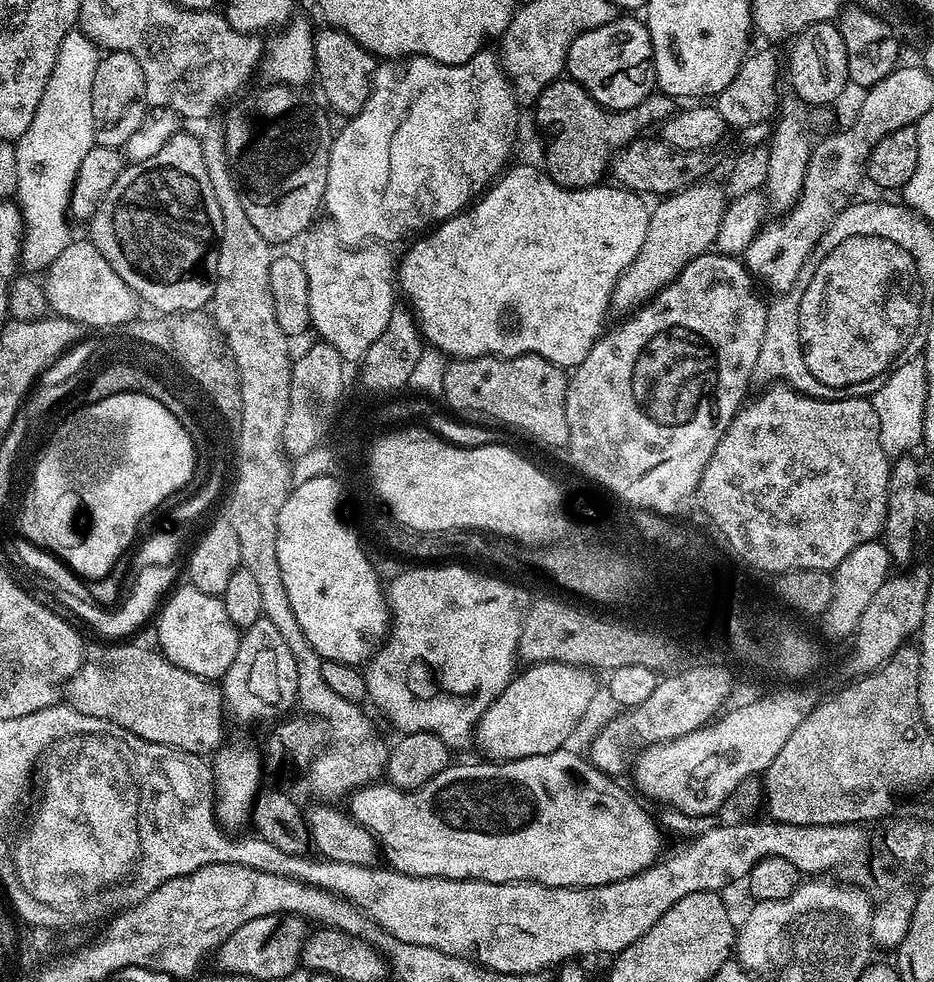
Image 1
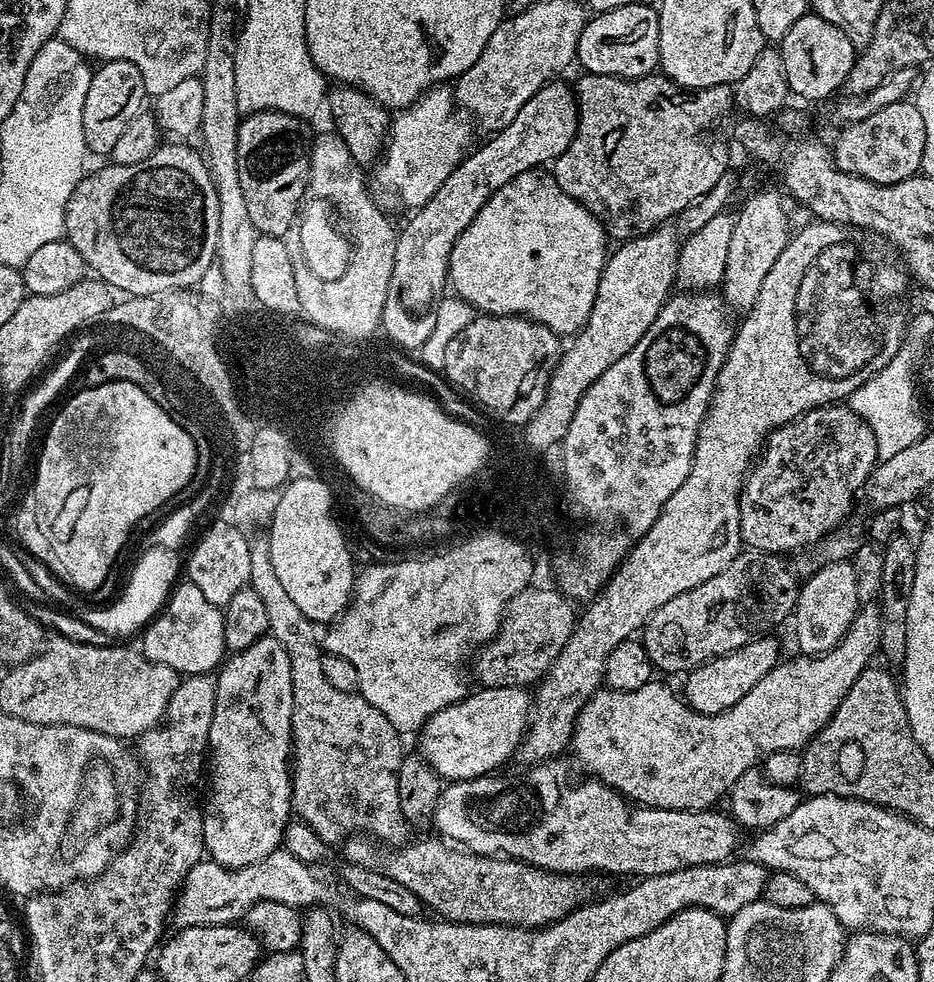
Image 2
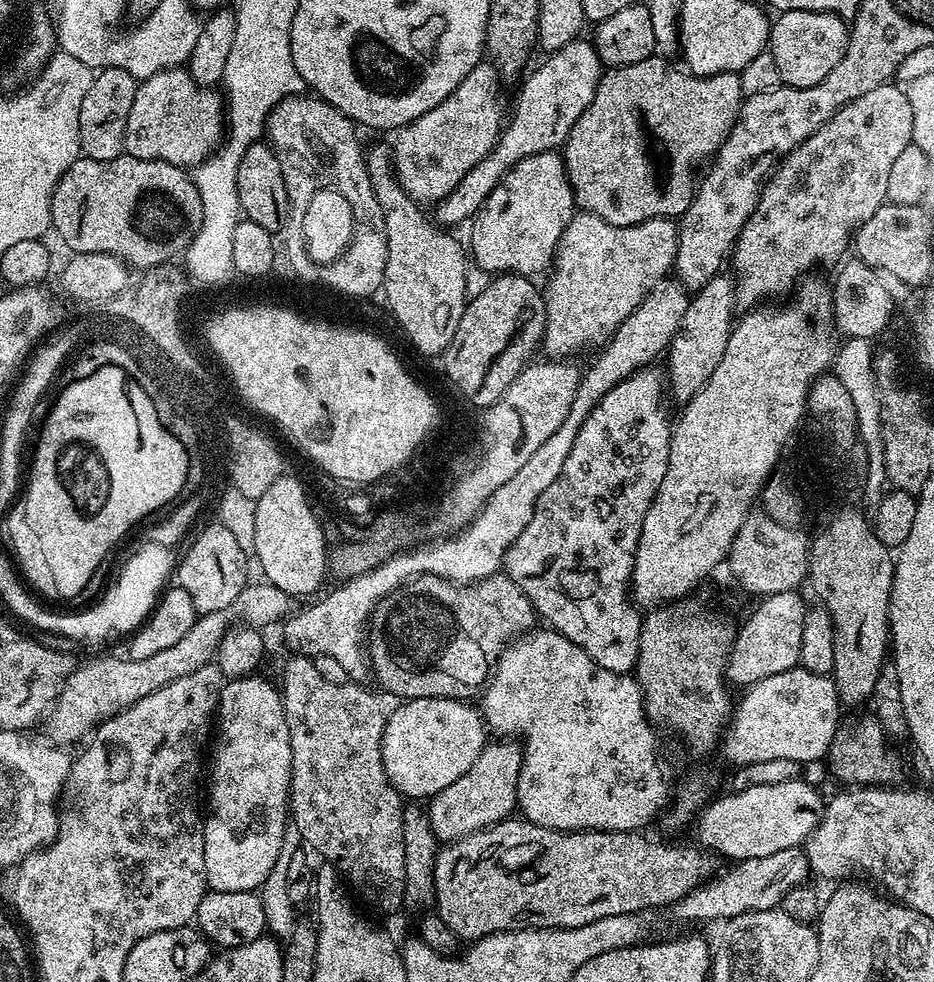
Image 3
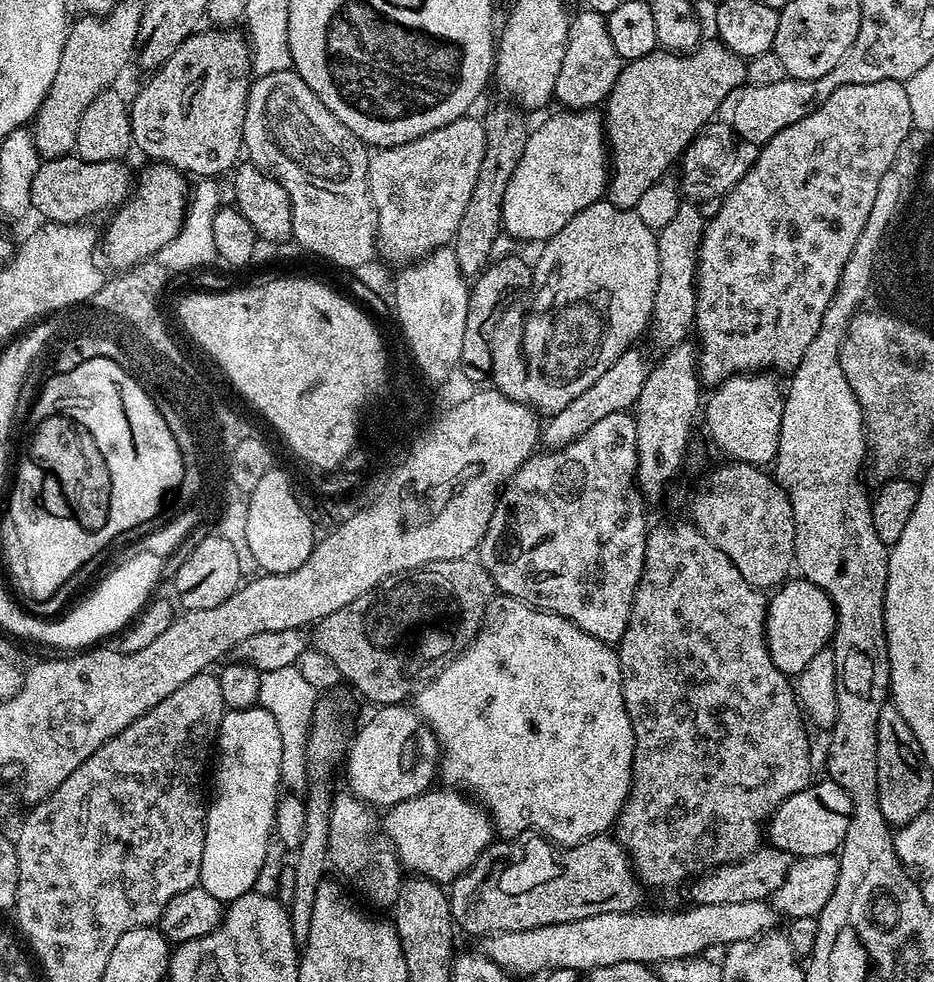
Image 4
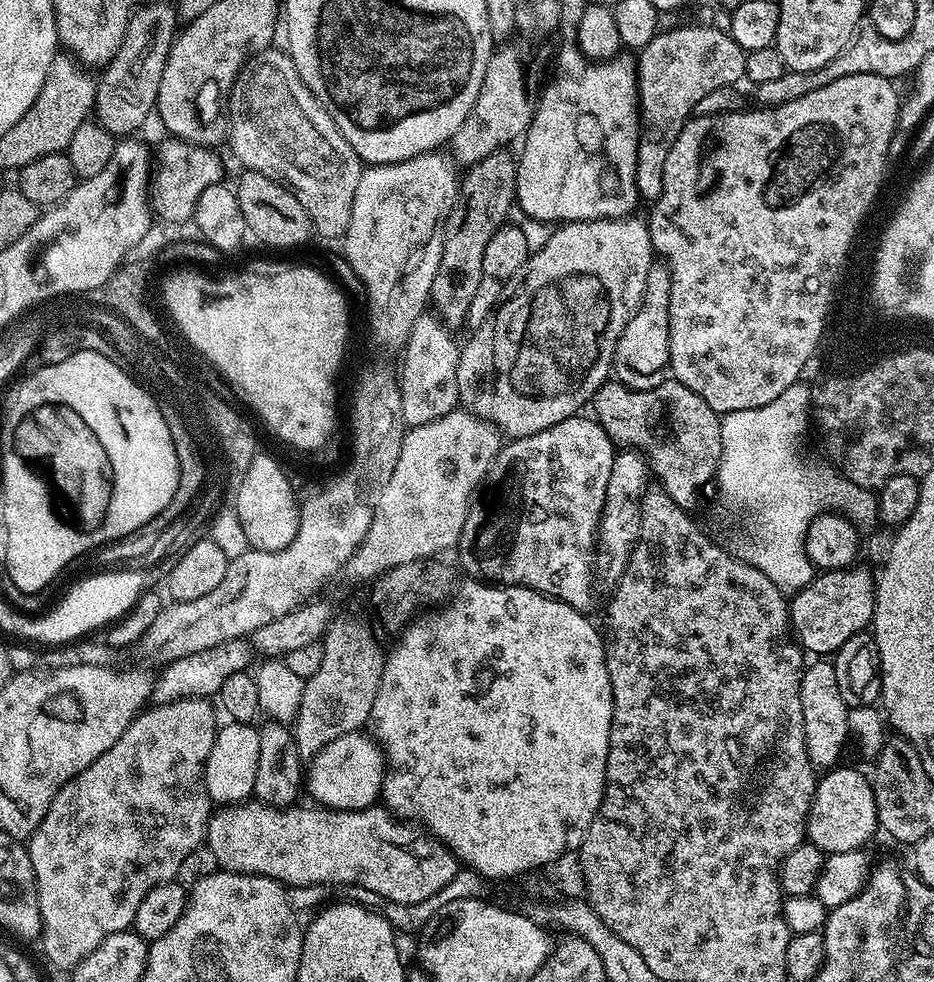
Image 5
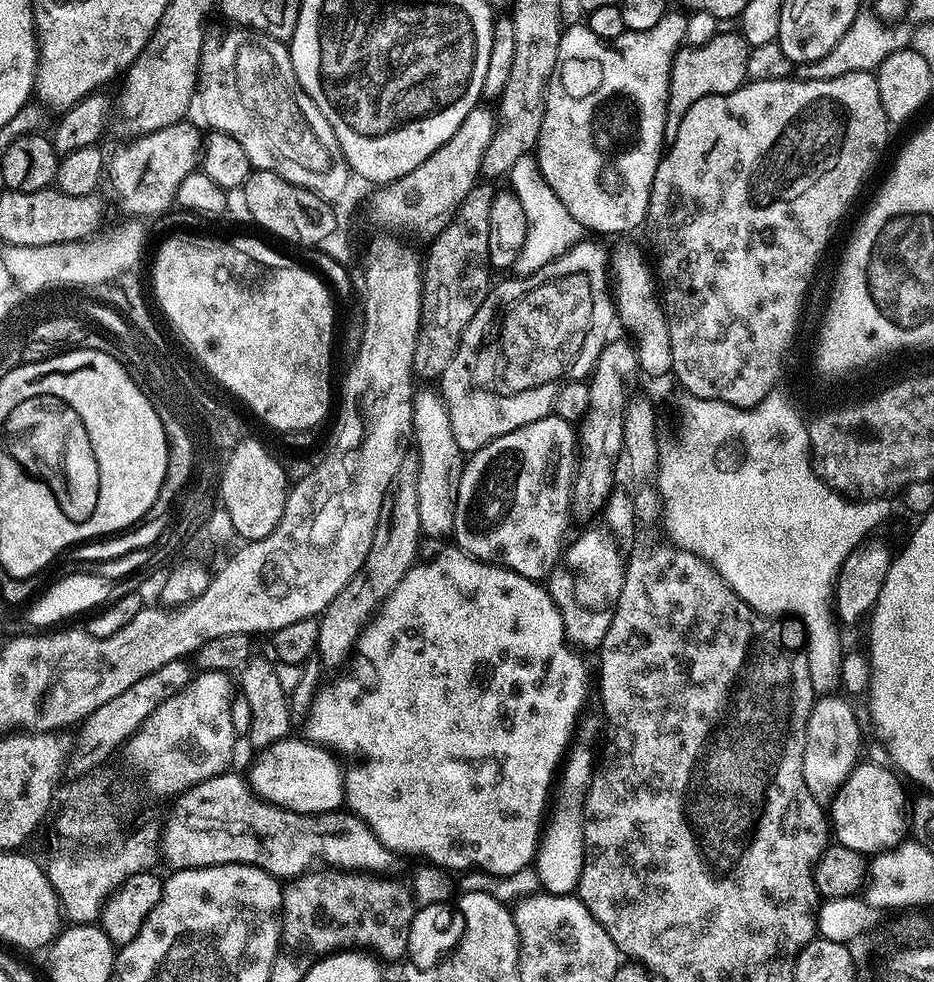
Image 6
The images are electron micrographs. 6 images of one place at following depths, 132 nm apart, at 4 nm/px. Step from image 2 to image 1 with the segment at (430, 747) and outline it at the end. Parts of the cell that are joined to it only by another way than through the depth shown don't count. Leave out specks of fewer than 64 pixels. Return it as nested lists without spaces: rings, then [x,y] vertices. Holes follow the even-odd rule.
[[[545,662],[534,664],[523,669],[519,674],[513,675],[502,694],[482,714],[476,723],[474,740],[485,752],[487,759],[492,762],[530,758],[538,754],[550,754],[559,748],[565,747],[572,736],[572,731],[580,724],[580,719],[588,712],[592,699],[596,696],[596,680],[589,669],[578,664],[559,664],[558,662]]]

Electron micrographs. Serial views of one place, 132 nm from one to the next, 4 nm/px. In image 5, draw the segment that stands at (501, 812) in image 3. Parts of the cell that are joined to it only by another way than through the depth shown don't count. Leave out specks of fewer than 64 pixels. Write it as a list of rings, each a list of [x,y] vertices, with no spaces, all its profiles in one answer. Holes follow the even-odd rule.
[[[241,802],[231,806],[217,807],[208,818],[206,848],[212,851],[213,858],[220,863],[217,865],[225,872],[249,872],[252,876],[265,876],[271,880],[279,880],[285,886],[297,884],[300,888],[306,887],[307,884],[357,884],[358,887],[365,888],[366,891],[373,892],[376,896],[381,896],[381,901],[389,904],[421,904],[426,902],[426,898],[430,898],[430,894],[438,894],[438,890],[442,890],[442,886],[446,886],[446,882],[450,882],[450,878],[454,878],[462,870],[462,865],[456,859],[456,855],[442,841],[424,831],[423,827],[392,815],[383,806],[373,806],[353,812],[338,812],[335,808],[323,806],[313,807],[314,810],[311,812],[308,808],[300,807],[276,807],[261,802]]]

